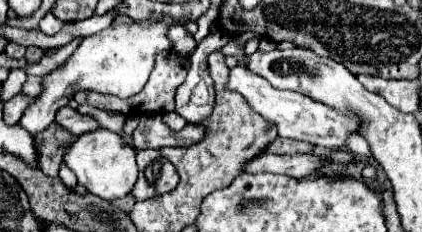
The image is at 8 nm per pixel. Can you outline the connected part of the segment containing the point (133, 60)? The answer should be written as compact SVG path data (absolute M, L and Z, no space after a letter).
M163 17L159 21L139 21L139 23L129 21L129 23L121 23L121 25L103 29L91 37L83 37L77 51L61 67L57 67L55 71L51 71L47 75L47 79L43 83L45 85L43 93L23 113L23 119L19 121L19 125L23 129L31 131L33 135L41 133L43 129L47 129L47 125L53 123L57 109L67 105L67 101L73 97L75 91L89 89L89 91L109 93L119 99L137 95L149 79L149 73L155 63L155 53L171 49L171 41L167 39L167 25L171 25L171 23L183 23L191 33L197 31L195 21Z

